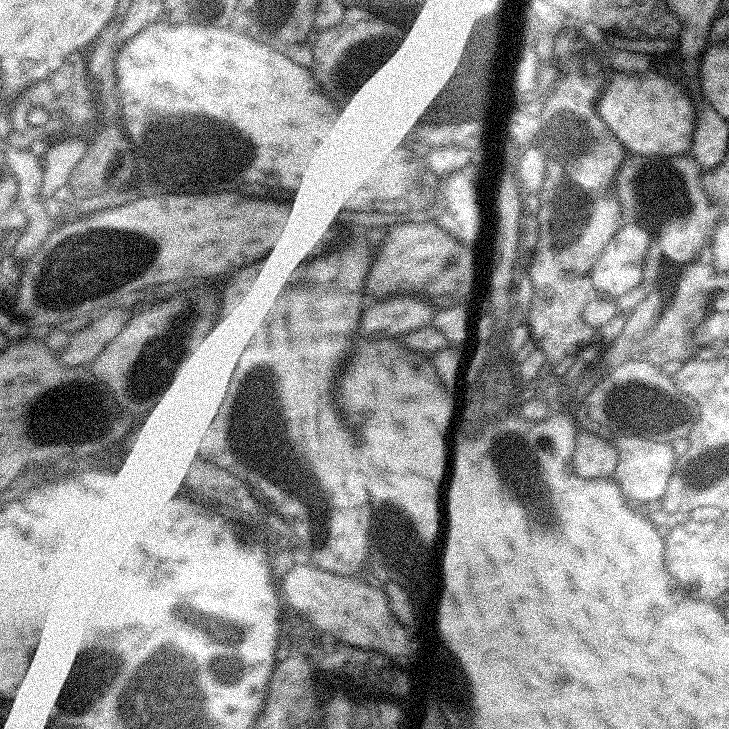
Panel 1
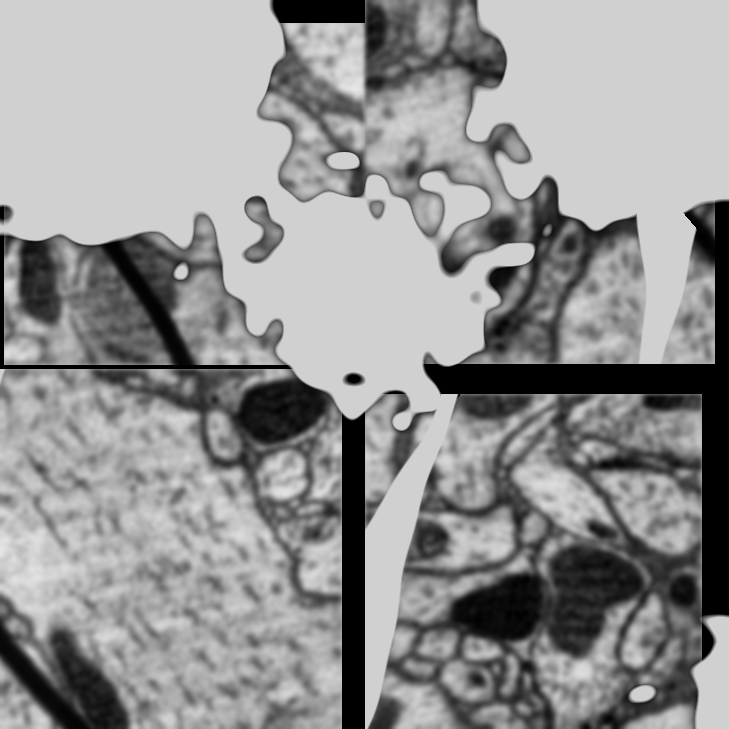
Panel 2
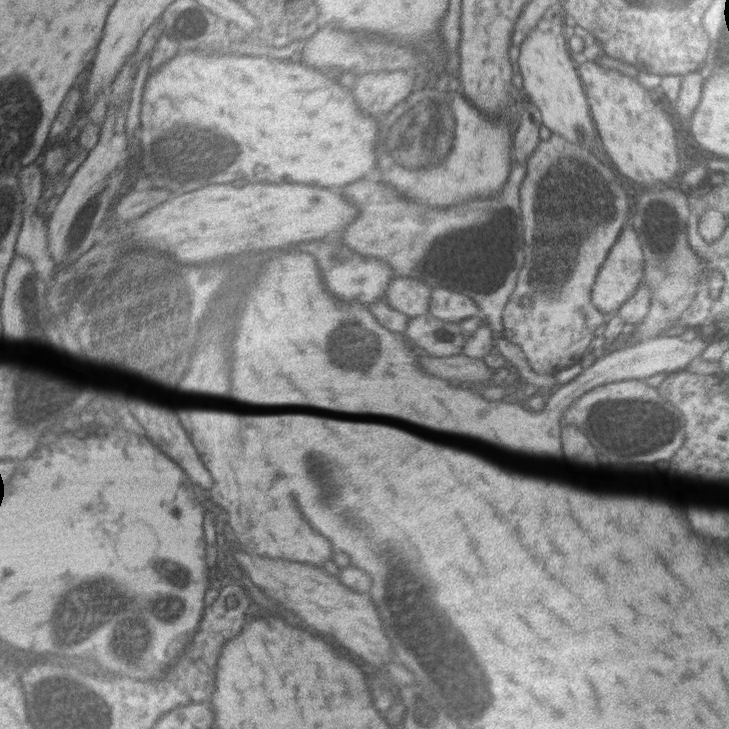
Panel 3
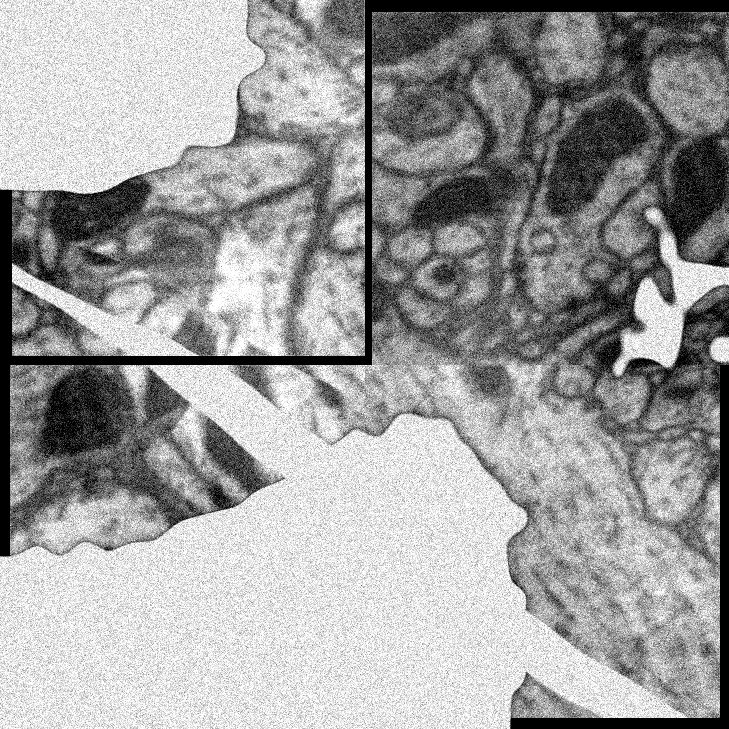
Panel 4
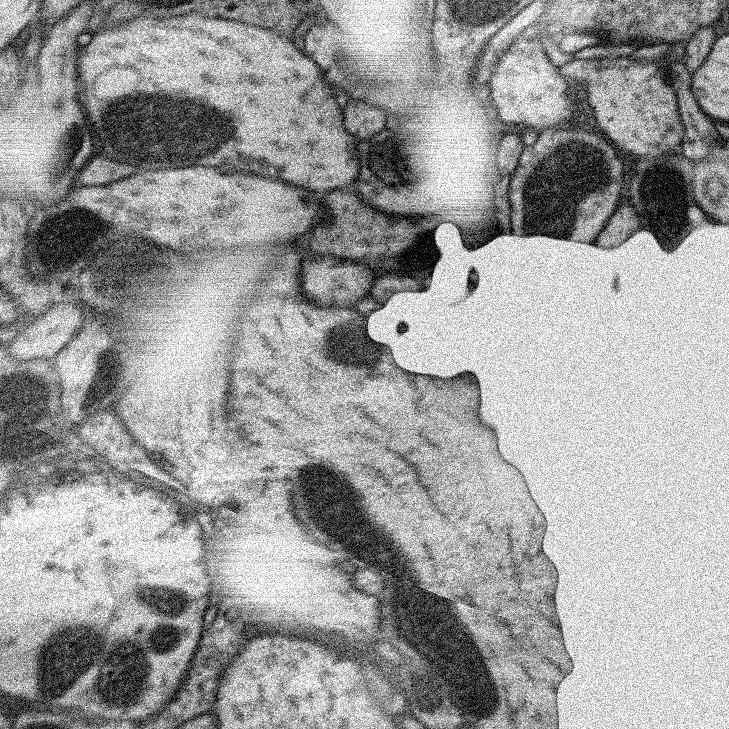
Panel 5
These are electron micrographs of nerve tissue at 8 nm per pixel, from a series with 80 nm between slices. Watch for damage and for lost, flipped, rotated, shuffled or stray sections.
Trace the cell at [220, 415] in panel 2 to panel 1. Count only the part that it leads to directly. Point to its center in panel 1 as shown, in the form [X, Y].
[594, 457]

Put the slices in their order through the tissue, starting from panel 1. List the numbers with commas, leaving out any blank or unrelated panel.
1, 4, 5, 3, 2

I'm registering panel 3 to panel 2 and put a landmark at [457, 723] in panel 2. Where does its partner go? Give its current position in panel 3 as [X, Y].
[433, 370]

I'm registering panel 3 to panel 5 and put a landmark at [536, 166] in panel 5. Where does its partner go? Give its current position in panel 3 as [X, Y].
[546, 169]

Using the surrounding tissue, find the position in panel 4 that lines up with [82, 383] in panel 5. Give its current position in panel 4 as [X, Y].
[140, 392]

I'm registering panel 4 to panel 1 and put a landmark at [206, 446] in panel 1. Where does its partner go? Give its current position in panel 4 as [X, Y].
[178, 437]

